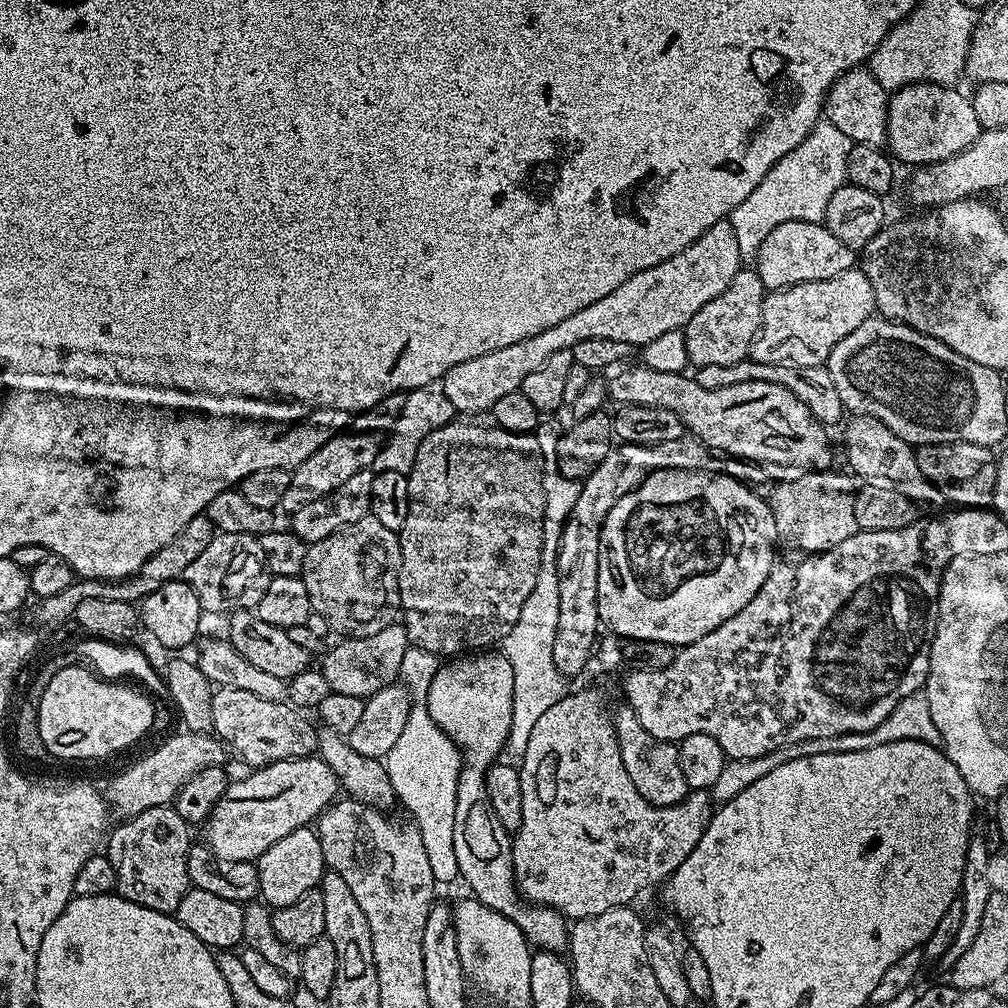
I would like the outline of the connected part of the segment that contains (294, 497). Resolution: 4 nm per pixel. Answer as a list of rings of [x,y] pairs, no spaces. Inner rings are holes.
[[[351,430],[341,431],[334,434],[306,462],[302,462],[297,468],[291,469],[292,485],[282,494],[282,502],[279,511],[285,514],[297,512],[306,502],[314,502],[314,498],[322,498],[330,494],[330,490],[338,490],[342,482],[348,481],[351,476],[358,474],[358,470],[371,468],[374,458],[378,458],[382,447],[379,435],[370,432],[353,432]]]

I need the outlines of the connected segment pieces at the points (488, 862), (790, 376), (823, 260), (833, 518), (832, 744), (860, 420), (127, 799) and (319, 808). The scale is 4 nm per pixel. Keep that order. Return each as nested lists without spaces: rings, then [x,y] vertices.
[[[480,650],[475,654],[457,655],[437,669],[426,689],[426,709],[462,753],[454,821],[454,853],[459,879],[472,887],[471,895],[475,899],[513,920],[529,945],[546,952],[563,953],[568,947],[569,925],[565,917],[552,908],[529,904],[522,899],[512,869],[512,836],[505,824],[492,815],[486,798],[484,779],[488,768],[499,757],[496,755],[505,751],[508,742],[514,711],[513,692],[514,673],[503,651]]]
[[[754,359],[743,360],[740,364],[730,366],[702,366],[696,368],[694,378],[698,386],[706,390],[718,390],[722,386],[734,386],[739,380],[742,382],[774,382],[786,390],[795,394],[801,402],[810,410],[810,414],[825,426],[836,424],[846,416],[846,409],[842,398],[838,398],[838,390],[834,387],[834,378],[830,378],[827,367],[819,368],[795,368],[794,366],[782,366],[781,364],[763,364]]]
[[[782,222],[782,226],[774,226],[770,234],[766,234],[766,240],[754,257],[756,273],[762,278],[765,289],[775,290],[789,288],[802,282],[818,282],[822,278],[834,278],[834,274],[842,274],[842,270],[850,270],[857,263],[857,253],[846,242],[838,242],[834,234],[824,227],[823,223],[814,222]]]
[[[847,471],[811,472],[802,478],[782,480],[770,495],[776,543],[781,549],[796,554],[815,554],[834,550],[838,542],[846,542],[855,532],[861,531],[858,518],[854,518],[854,498],[857,481]]]
[[[923,691],[910,694],[890,710],[886,722],[878,722],[874,730],[865,732],[855,732],[854,734],[842,734],[834,738],[818,738],[817,740],[803,740],[797,744],[788,744],[785,748],[774,750],[770,754],[762,754],[762,758],[750,758],[749,760],[729,760],[725,759],[722,766],[722,774],[718,777],[718,782],[710,789],[710,796],[717,805],[732,800],[746,786],[758,782],[758,778],[770,774],[770,770],[775,770],[777,766],[782,766],[782,762],[802,758],[803,756],[813,756],[823,752],[849,752],[850,750],[870,750],[873,746],[882,746],[882,742],[902,742],[903,740],[917,740],[927,744],[940,744],[938,726],[934,726],[934,718],[930,715],[930,702],[926,699]]]
[[[853,415],[851,419],[847,421],[848,429],[844,432],[844,448],[848,451],[847,467],[853,477],[870,486],[906,494],[906,498],[913,500],[921,509],[940,510],[945,507],[946,501],[938,486],[934,486],[926,478],[926,474],[918,470],[916,448],[913,445],[898,438],[898,434],[890,430],[890,426],[886,426],[881,420],[875,420],[872,416]]]
[[[180,730],[177,736],[169,738],[165,744],[148,752],[137,764],[132,764],[121,776],[116,776],[106,788],[106,799],[113,809],[121,812],[121,817],[137,816],[142,810],[150,810],[154,806],[168,806],[175,801],[181,786],[198,770],[221,767],[225,762],[225,745],[207,732],[189,732]]]
[[[316,754],[298,756],[295,760],[279,760],[249,773],[249,776],[244,776],[241,780],[233,779],[229,783],[223,798],[216,803],[202,828],[203,843],[207,844],[208,849],[218,858],[226,862],[259,860],[262,854],[266,854],[266,850],[270,850],[270,846],[274,846],[274,842],[286,838],[286,834],[294,834],[294,830],[309,827],[320,813],[337,799],[341,791],[334,770],[330,770],[330,766],[326,766],[326,762]]]

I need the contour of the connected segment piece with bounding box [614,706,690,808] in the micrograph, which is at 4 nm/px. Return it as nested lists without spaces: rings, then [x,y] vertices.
[[[627,706],[615,709],[614,723],[616,737],[622,754],[622,766],[626,766],[626,774],[630,774],[630,782],[634,782],[634,790],[646,798],[655,808],[670,808],[681,803],[684,795],[690,792],[686,778],[682,778],[682,766],[678,766],[678,747],[671,740],[654,738],[638,722],[634,710]]]

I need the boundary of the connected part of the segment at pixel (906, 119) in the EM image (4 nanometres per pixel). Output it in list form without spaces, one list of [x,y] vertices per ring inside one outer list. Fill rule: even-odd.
[[[908,84],[889,95],[886,148],[899,163],[901,160],[907,166],[919,166],[942,162],[954,158],[978,138],[982,129],[972,101],[958,89],[947,84]]]

